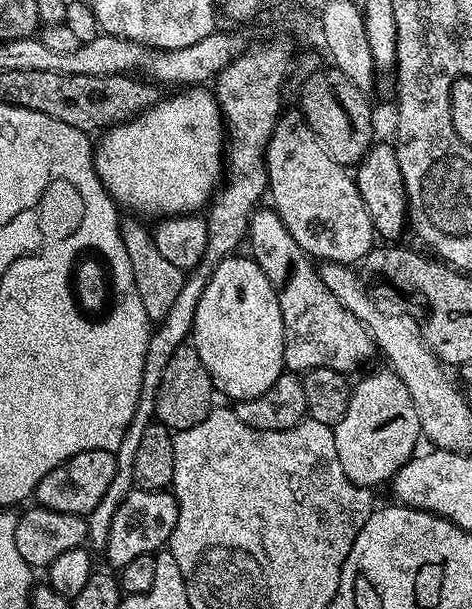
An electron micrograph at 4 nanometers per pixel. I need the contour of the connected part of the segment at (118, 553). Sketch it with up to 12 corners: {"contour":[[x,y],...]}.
{"contour":[[131,489],[108,527],[107,563],[157,554],[177,518],[173,492]]}

